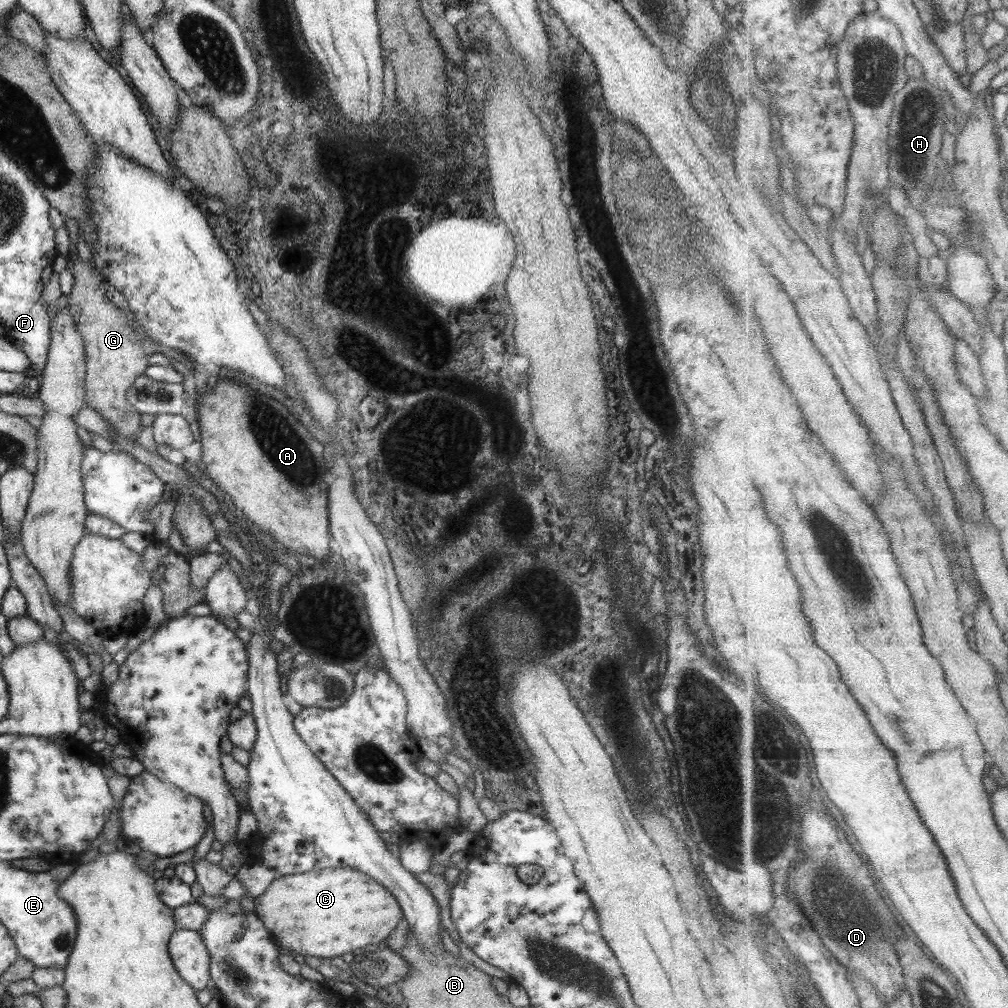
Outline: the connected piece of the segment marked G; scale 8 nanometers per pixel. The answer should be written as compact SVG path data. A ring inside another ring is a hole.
M77 256L69 258L68 268L73 274L72 290L68 295L69 309L81 334L86 357L84 406L100 412L115 433L138 443L137 434L144 426L140 424L141 415L126 400L126 391L137 376L145 374L149 354L138 341L126 314L106 296L103 287L106 282L100 269Z

